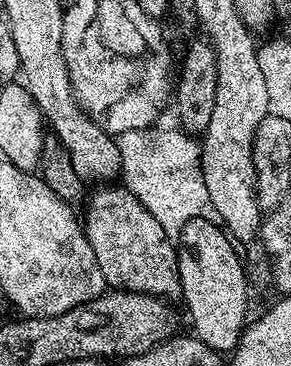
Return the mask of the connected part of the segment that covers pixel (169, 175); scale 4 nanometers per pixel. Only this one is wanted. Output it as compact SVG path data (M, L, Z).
M158 127L130 129L115 135L120 182L162 225L166 234L176 238L189 220L201 217L209 207L201 170L201 143L178 128Z

